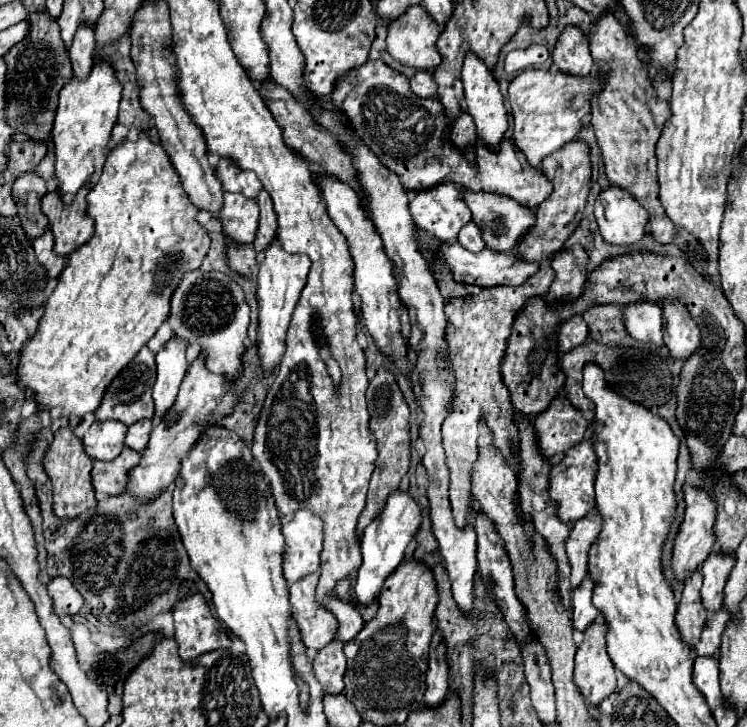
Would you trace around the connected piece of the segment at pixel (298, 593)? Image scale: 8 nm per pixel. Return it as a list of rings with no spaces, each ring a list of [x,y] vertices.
[[[307,575],[305,579],[299,579],[289,587],[293,617],[297,619],[303,643],[311,653],[325,647],[325,643],[333,639],[337,629],[337,619],[333,617],[333,613],[315,601],[315,589],[315,575]]]

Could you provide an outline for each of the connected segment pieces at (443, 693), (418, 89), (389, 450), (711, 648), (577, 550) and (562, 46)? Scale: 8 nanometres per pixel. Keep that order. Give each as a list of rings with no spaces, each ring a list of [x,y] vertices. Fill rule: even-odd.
[[[441,641],[433,645],[429,653],[429,671],[427,671],[427,691],[425,691],[425,707],[439,707],[447,697],[447,663],[445,663],[445,647]]]
[[[417,71],[411,77],[411,89],[419,97],[435,97],[437,95],[437,83],[427,71]]]
[[[379,369],[375,373],[375,377],[371,379],[369,389],[367,389],[367,405],[369,405],[369,415],[371,415],[369,429],[375,435],[379,457],[375,463],[375,471],[371,475],[371,485],[369,485],[369,493],[367,493],[367,507],[363,509],[363,513],[359,517],[357,537],[361,537],[363,529],[369,523],[373,523],[373,519],[377,519],[387,497],[399,487],[403,475],[409,469],[409,457],[411,457],[411,451],[409,451],[409,407],[407,407],[391,373],[383,371],[383,369]]]
[[[721,609],[719,613],[707,617],[707,623],[705,623],[701,641],[695,647],[695,653],[697,655],[701,655],[701,657],[713,657],[717,653],[717,647],[721,643],[721,635],[723,635],[725,625],[729,623],[729,619],[731,617],[729,617],[729,613],[725,609]]]
[[[595,511],[585,515],[571,527],[571,533],[565,543],[567,557],[571,563],[571,591],[577,589],[579,583],[587,577],[587,553],[599,531],[601,531],[601,517]]]
[[[567,27],[553,49],[553,63],[559,67],[559,71],[573,77],[589,77],[593,69],[589,37],[577,27]]]

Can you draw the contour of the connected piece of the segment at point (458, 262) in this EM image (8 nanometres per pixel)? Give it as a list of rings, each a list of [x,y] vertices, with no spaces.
[[[441,243],[441,251],[437,251],[437,259],[441,259],[441,263],[445,263],[453,275],[457,275],[457,279],[461,279],[463,283],[471,283],[471,285],[479,285],[479,287],[495,287],[495,285],[521,285],[527,277],[531,277],[537,271],[537,263],[523,263],[517,259],[515,251],[509,253],[497,253],[491,249],[483,249],[481,253],[471,253],[465,247],[461,247],[459,243]]]

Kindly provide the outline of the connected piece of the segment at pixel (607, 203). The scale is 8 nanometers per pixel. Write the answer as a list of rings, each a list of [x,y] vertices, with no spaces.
[[[615,185],[599,193],[595,219],[603,239],[611,245],[633,245],[647,235],[647,211]]]

